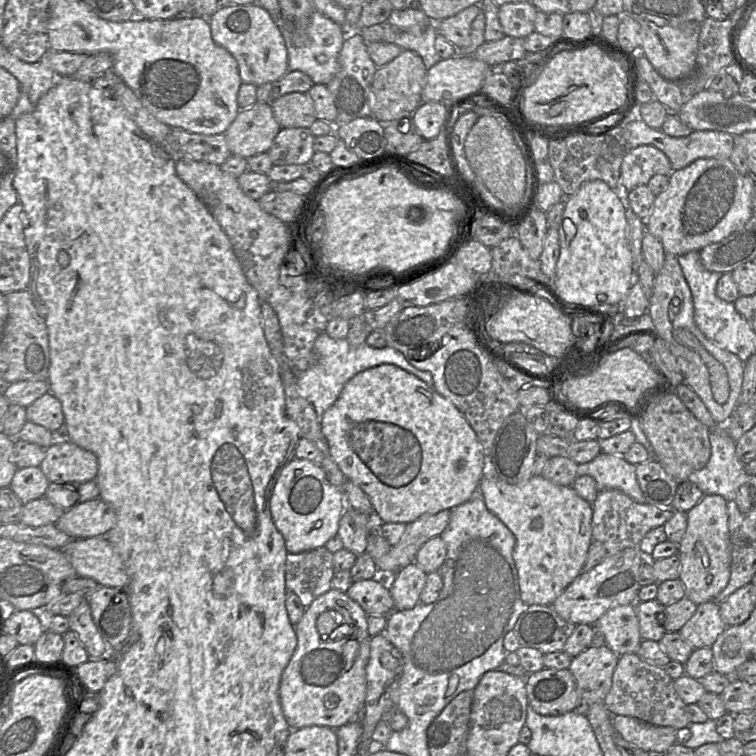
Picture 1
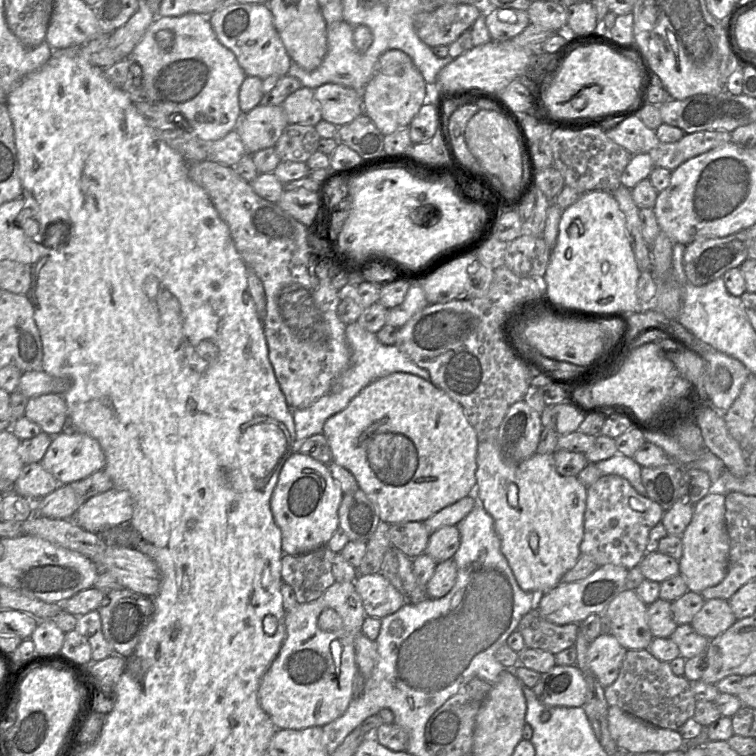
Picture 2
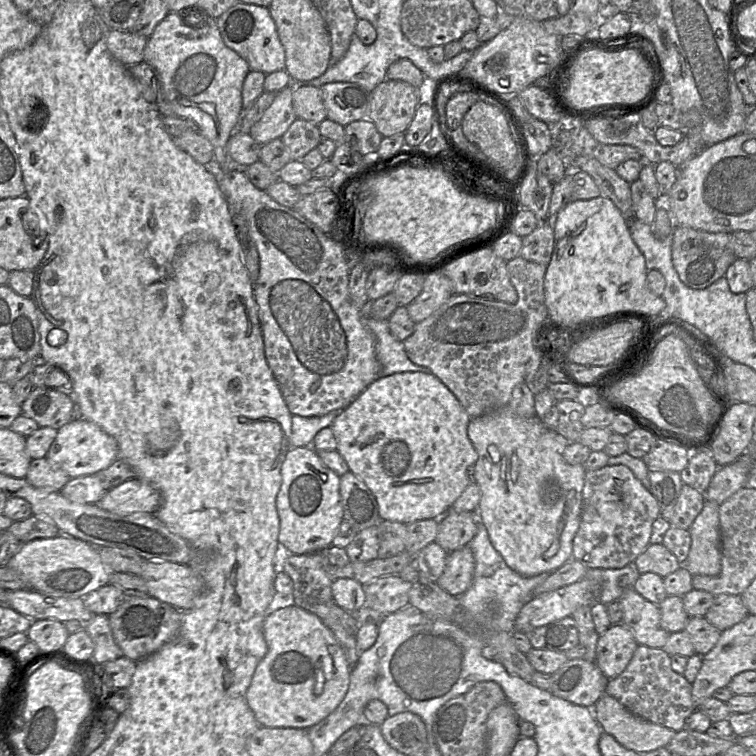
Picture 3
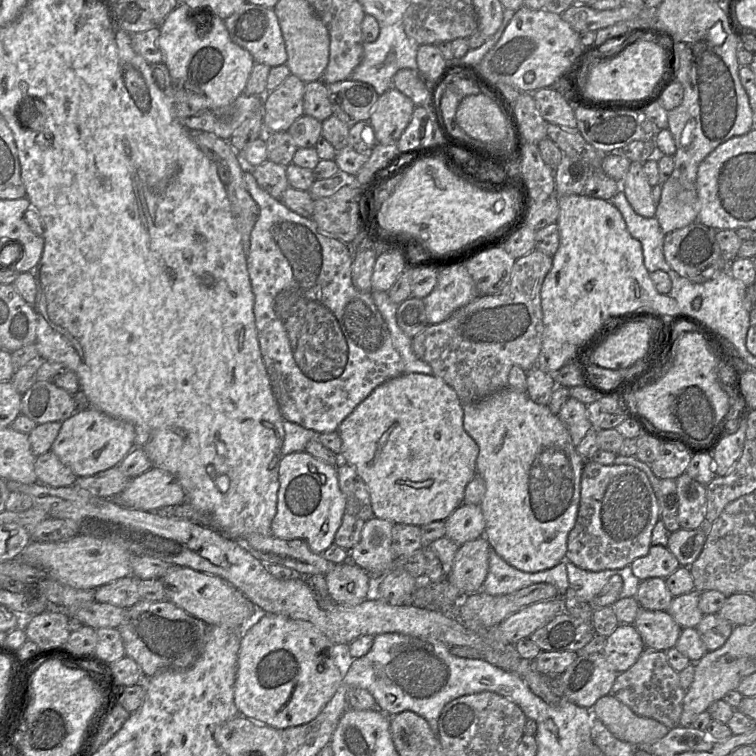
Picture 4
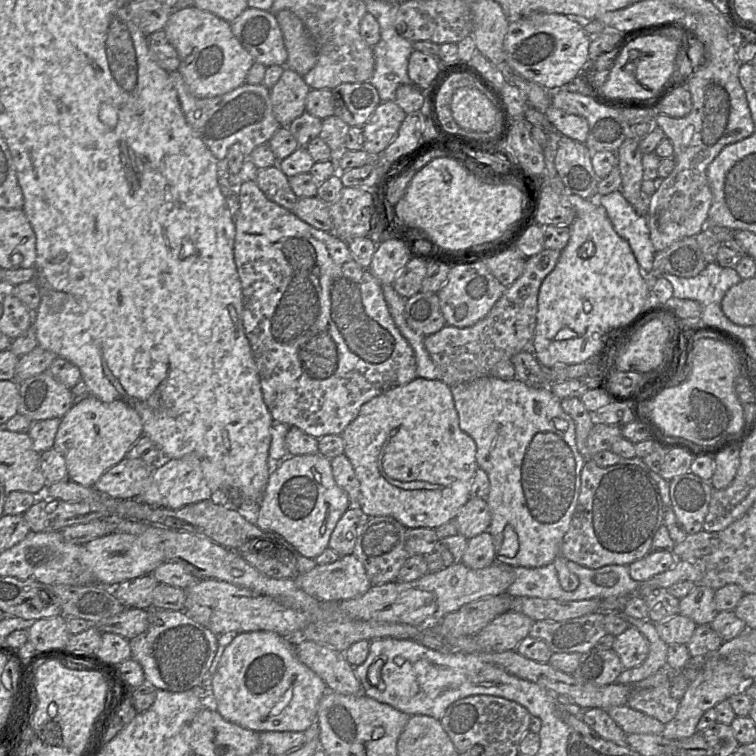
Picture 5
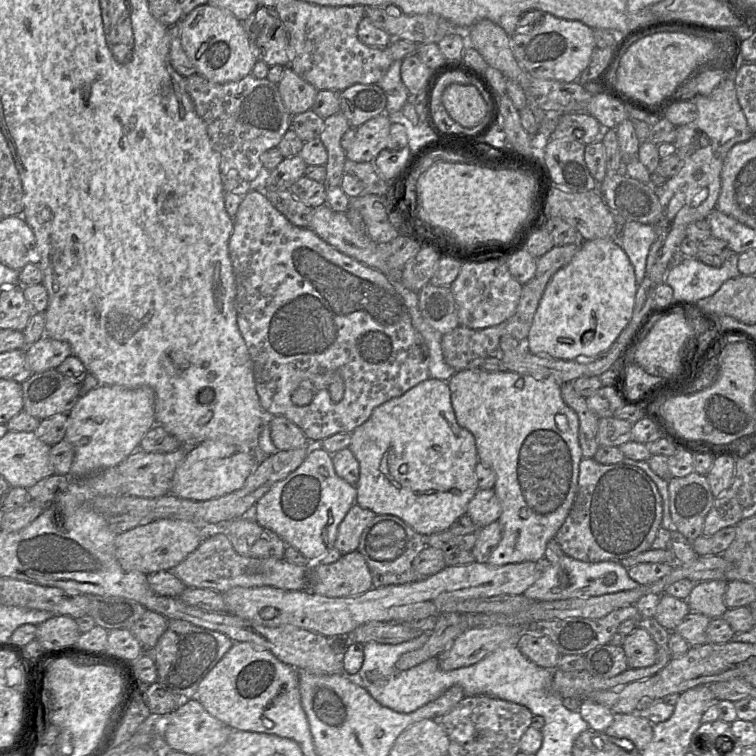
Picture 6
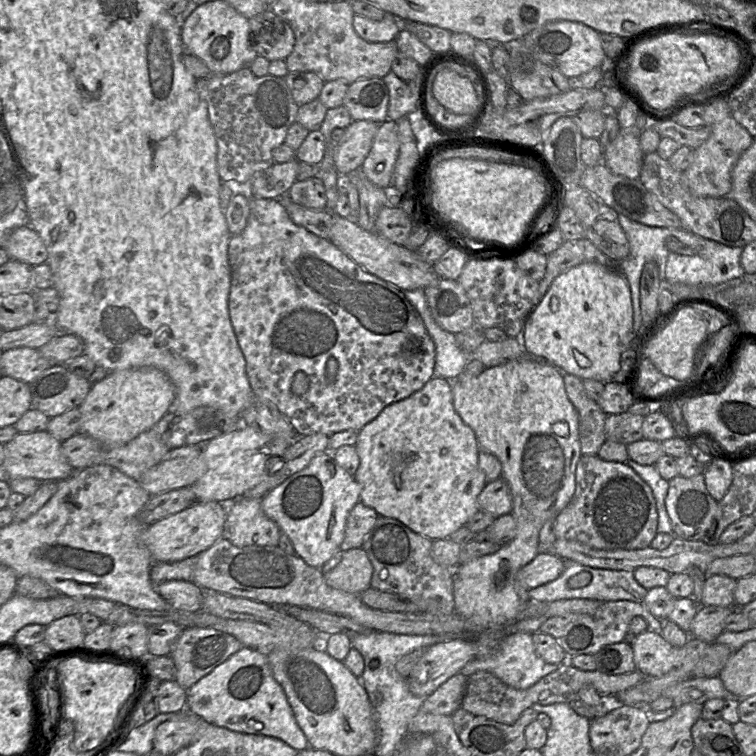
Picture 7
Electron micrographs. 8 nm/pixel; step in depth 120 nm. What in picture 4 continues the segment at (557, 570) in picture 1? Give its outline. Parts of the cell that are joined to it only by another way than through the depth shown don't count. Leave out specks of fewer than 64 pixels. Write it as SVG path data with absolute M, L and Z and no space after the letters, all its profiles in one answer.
M504 388L480 401L463 403L463 428L479 448L476 459L476 475L481 476L485 482L485 494L479 505L485 519L484 537L490 547L508 564L527 573L547 570L565 561L568 534L575 525L579 509L581 476L585 462L577 453L570 434L559 417L551 413L548 405L533 402L526 392L517 392L511 388Z

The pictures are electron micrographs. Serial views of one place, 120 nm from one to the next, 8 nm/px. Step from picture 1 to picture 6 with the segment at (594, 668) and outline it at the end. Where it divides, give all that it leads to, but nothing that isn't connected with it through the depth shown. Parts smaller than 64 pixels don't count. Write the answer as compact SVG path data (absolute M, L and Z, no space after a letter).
M637 627L625 636L622 648L629 668L645 668L657 661L657 645L649 632L643 628Z

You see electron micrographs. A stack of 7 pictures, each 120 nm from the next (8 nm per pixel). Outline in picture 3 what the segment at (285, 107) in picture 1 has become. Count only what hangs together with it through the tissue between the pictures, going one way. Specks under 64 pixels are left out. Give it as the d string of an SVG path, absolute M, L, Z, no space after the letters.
M294 84L292 104L299 119L318 125L326 118L326 110L319 87Z

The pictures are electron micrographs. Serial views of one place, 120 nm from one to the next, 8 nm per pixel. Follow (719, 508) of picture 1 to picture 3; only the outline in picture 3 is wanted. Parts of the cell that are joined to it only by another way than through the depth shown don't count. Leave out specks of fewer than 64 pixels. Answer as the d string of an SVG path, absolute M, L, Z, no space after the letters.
M706 499L703 509L688 529L691 546L682 566L693 576L716 576L721 572L719 508L719 504Z

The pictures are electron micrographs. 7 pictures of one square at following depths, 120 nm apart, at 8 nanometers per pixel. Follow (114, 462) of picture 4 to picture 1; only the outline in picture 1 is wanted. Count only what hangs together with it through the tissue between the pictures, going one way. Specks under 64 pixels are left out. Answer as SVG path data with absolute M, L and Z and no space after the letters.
M70 440L55 441L46 450L46 456L40 468L50 483L84 483L96 479L98 474L97 456Z

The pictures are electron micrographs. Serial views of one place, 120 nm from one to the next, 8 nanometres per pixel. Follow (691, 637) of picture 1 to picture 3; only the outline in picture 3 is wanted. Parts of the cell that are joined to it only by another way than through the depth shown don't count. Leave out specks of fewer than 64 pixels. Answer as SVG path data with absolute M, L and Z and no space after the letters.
M720 594L704 615L704 618L720 631L727 630L749 615L741 595Z

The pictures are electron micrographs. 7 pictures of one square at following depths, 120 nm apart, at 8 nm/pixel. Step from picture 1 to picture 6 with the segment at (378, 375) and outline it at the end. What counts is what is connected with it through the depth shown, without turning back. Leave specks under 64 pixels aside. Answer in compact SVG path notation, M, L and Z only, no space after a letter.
M428 378L405 392L403 395L392 398L381 404L372 411L369 419L358 426L350 435L351 442L348 448L359 463L359 479L355 485L357 490L356 504L362 508L373 511L376 515L396 516L421 535L431 535L447 531L458 518L466 515L468 503L479 490L475 473L475 468L479 459L474 436L468 430L461 427L456 421L454 410L451 405L450 389L447 381Z

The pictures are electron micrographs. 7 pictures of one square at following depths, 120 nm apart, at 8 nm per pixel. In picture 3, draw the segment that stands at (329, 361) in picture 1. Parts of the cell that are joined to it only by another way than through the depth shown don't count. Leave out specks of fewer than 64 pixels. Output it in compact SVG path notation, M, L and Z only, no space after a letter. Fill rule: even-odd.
M368 301L360 310L364 323L375 337L376 356L380 364L380 377L413 372L432 374L429 368L418 366L409 360L403 342L394 338L390 333L388 320L378 320L371 316L371 302L373 301ZM335 410L320 417L301 417L292 415L290 445L292 448L311 446L316 434L331 427L342 410Z

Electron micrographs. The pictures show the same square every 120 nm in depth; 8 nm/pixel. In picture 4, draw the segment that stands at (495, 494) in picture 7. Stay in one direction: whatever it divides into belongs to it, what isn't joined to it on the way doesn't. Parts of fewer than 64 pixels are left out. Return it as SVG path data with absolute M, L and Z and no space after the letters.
M463 503L444 522L445 537L459 546L484 536L485 519L480 505Z

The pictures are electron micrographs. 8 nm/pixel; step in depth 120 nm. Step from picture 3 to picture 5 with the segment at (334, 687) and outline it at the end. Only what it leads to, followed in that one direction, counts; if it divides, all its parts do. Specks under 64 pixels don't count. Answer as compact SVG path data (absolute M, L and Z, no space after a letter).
M256 631L250 633L239 633L232 635L230 642L224 648L219 663L212 675L210 675L209 687L215 701L215 710L225 719L234 722L241 727L253 732L261 733L266 731L305 731L317 722L317 712L321 699L329 691L325 682L309 667L303 664L296 656L294 644L291 637L281 636L274 632Z

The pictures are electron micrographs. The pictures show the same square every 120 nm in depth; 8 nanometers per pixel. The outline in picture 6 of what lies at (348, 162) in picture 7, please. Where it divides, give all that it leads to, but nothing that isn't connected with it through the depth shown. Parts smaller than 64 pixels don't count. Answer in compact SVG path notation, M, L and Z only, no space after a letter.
M382 113L357 127L354 141L345 151L346 159L373 162L388 143L391 124L389 115Z

